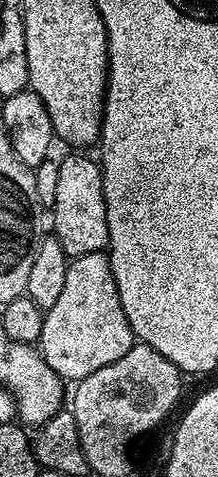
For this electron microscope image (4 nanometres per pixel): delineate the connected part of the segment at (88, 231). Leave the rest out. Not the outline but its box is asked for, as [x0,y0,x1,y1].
[49,153,109,260]

